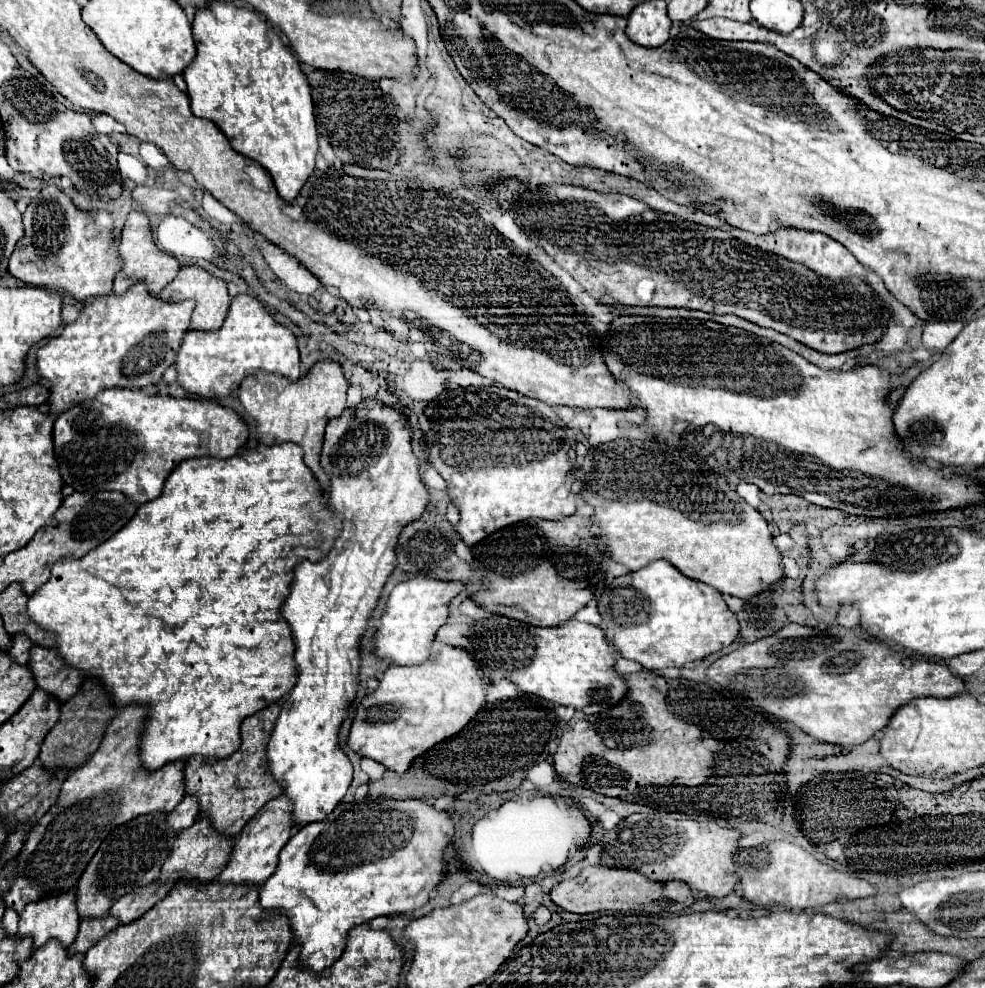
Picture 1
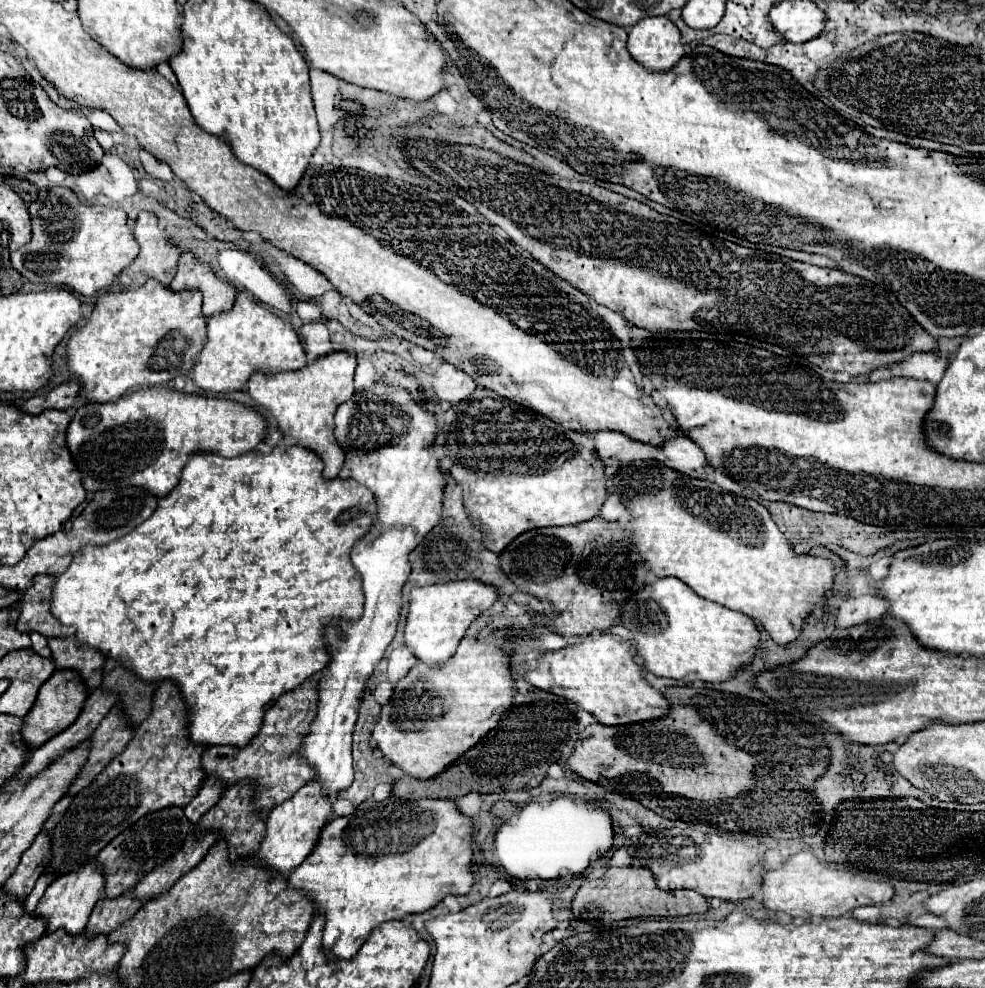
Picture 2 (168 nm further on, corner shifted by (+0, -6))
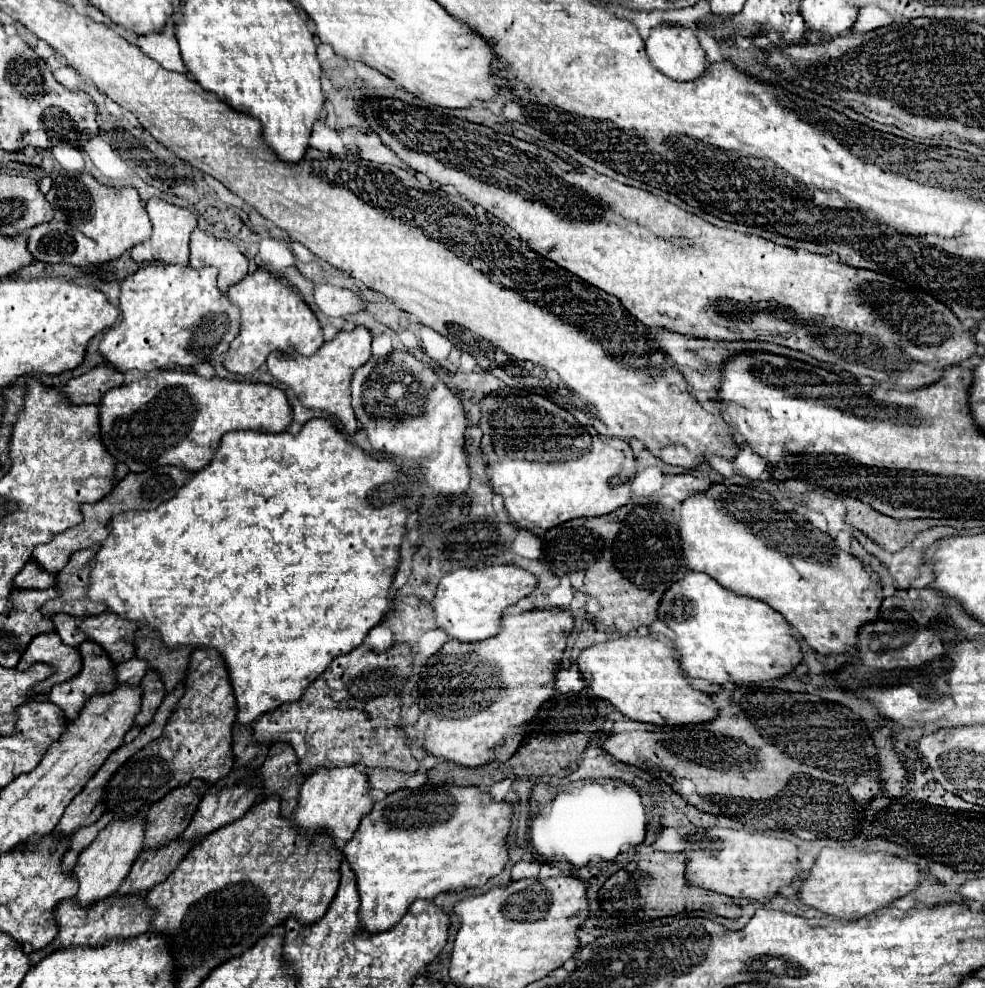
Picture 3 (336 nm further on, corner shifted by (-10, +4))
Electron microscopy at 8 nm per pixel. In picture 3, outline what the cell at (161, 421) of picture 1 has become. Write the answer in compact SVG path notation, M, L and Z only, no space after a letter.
M156 371L130 385L110 389L98 403L100 409L100 439L106 451L118 461L126 463L130 471L146 471L156 465L172 465L188 471L200 471L210 463L220 437L230 431L266 431L280 433L292 423L292 409L284 391L248 381L228 381L228 379L204 379L192 371Z

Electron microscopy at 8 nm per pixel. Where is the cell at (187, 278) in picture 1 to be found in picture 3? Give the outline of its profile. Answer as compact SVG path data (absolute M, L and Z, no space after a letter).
M196 229L190 239L190 265L218 267L218 289L222 289L222 293L248 275L248 259L238 247L232 241L216 239L202 229Z

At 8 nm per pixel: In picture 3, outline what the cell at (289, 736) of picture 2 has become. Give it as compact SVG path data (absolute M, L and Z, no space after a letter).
M396 643L384 653L372 653L360 645L330 663L320 675L320 691L316 685L308 685L298 701L284 703L260 717L252 725L252 739L260 745L272 745L278 739L292 745L304 777L324 767L332 769L356 763L414 773L420 763L410 755L406 737L398 729L400 703L396 697L396 687L400 691L402 681L412 673L410 665L410 647L404 643Z

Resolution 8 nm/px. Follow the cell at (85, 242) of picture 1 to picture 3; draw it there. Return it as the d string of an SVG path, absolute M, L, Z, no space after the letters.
M88 173L58 175L46 193L46 201L54 209L52 221L36 225L28 233L28 249L42 263L68 263L76 267L106 265L146 241L152 233L148 213L136 189L106 187Z

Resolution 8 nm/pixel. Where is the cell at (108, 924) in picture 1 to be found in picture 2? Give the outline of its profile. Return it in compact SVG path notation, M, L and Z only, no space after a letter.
M126 891L116 899L102 897L90 915L90 921L86 925L86 937L112 933L118 925L130 919L140 909L140 905L142 903L136 901L134 891Z

